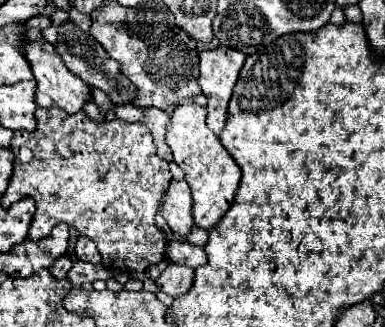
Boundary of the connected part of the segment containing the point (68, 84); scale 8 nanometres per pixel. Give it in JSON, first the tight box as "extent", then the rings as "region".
{"extent":[21,41,91,113],"region":[[[25,41],[21,45],[21,51],[27,57],[31,71],[33,71],[33,77],[35,77],[35,83],[37,83],[35,103],[39,107],[59,107],[59,109],[65,109],[67,113],[77,113],[79,109],[85,107],[85,103],[91,99],[89,85],[83,79],[69,73],[69,69],[63,65],[61,57],[55,53],[55,47],[51,43],[47,43],[47,41]]]}

